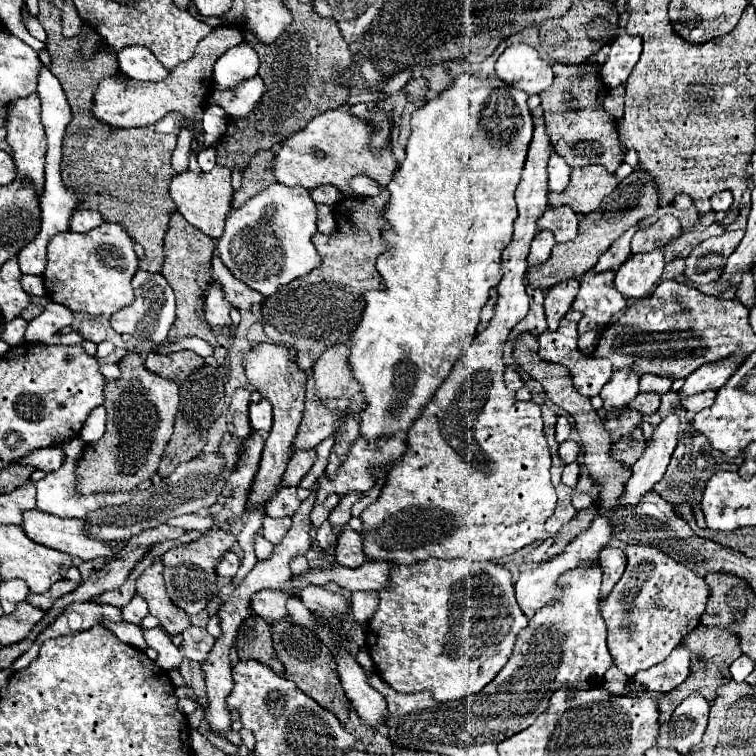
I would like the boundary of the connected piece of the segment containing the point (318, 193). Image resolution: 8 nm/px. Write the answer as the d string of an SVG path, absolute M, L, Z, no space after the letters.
M323 185L311 190L311 196L315 203L329 206L334 206L342 200L340 191L331 185Z

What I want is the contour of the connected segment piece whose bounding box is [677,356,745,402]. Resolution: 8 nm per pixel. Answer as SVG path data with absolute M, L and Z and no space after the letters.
M733 356L733 358L727 358L727 360L721 360L721 362L715 362L715 364L703 364L699 370L691 372L687 378L685 378L685 384L683 388L677 392L679 396L679 402L687 396L693 396L697 392L705 392L705 390L719 390L729 378L731 374L737 370L737 366L743 362L745 358L743 356Z

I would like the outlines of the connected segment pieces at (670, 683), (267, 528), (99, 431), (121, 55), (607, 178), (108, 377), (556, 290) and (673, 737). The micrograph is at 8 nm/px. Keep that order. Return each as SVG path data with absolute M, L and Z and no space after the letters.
M677 646L663 662L629 678L629 686L643 686L645 692L669 692L689 676L689 650Z
M269 516L263 518L263 536L273 544L277 544L287 534L289 528L291 518L269 518Z
M97 406L87 416L87 422L83 424L83 430L81 430L79 436L85 442L95 442L103 436L103 432L105 432L105 406Z
M145 46L123 48L117 52L117 60L119 60L119 70L135 80L159 82L169 74L169 70Z
M585 166L573 168L571 182L563 192L551 192L551 206L571 206L577 214L589 214L599 208L601 200L617 188L615 174L609 174L605 166Z
M117 363L100 364L100 371L106 382L115 381L121 375L121 370Z
M569 278L545 292L545 316L549 330L555 330L559 320L565 316L565 312L571 308L571 302L575 300L575 294L579 290L579 280Z
M691 694L673 712L669 720L669 746L681 754L689 754L699 744L707 728L709 702L701 694Z

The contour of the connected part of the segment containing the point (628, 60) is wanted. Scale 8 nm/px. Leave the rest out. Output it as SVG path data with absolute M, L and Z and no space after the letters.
M629 34L619 36L611 44L609 54L601 66L603 84L607 88L617 88L617 86L625 84L635 62L639 60L639 54L641 54L641 38L639 36L629 36Z

